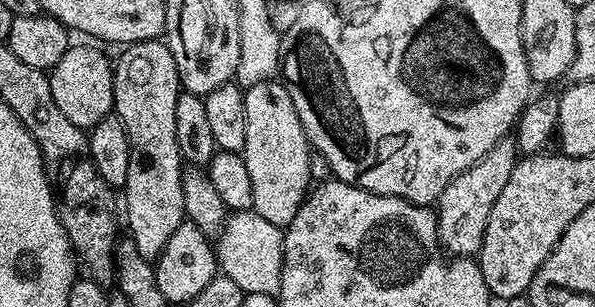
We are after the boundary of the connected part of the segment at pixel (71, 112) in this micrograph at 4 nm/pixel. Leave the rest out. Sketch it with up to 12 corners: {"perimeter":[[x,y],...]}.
{"perimeter":[[70,46],[51,68],[63,117],[92,129],[113,111],[114,64]]}

